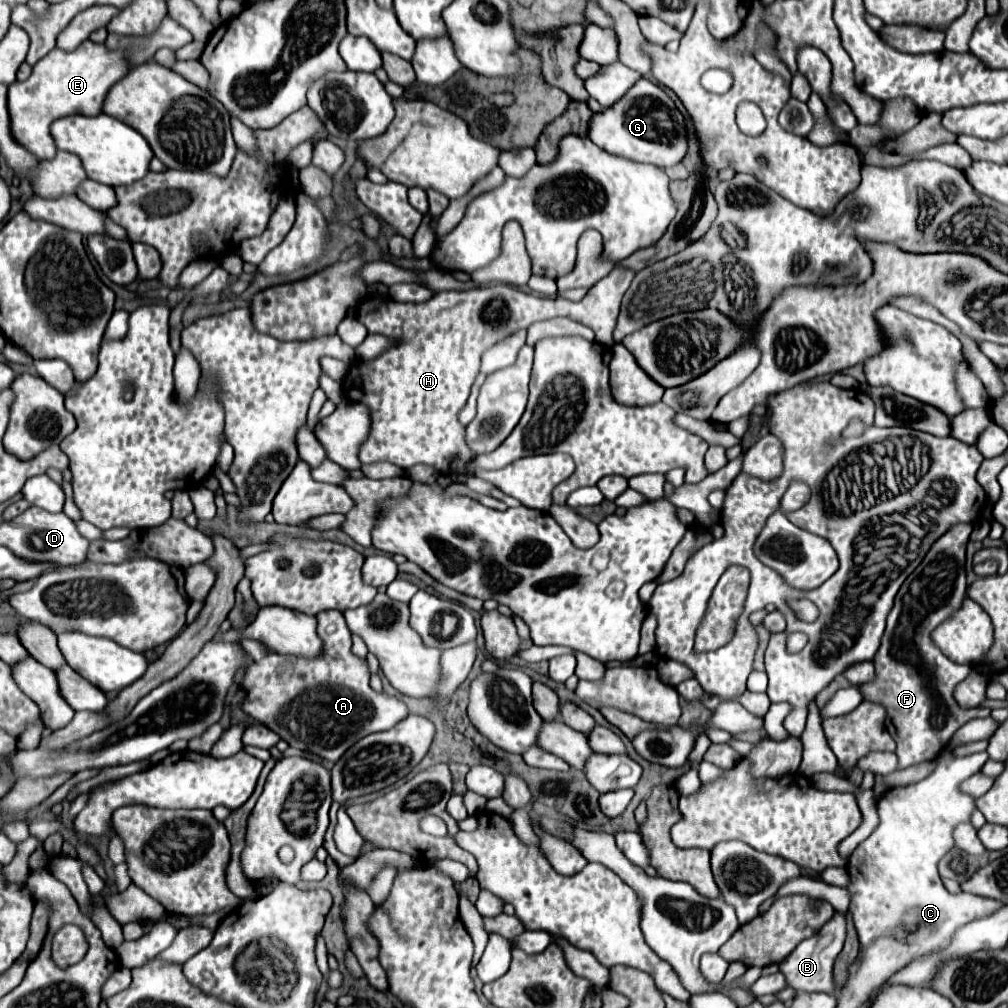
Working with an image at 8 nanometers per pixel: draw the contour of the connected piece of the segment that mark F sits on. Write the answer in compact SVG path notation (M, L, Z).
M971 524L951 526L939 540L935 540L919 568L913 570L913 574L909 574L909 578L901 584L895 606L887 616L881 646L871 660L877 668L877 676L869 680L869 684L857 686L865 702L885 708L887 730L897 742L899 768L935 760L955 730L973 718L989 716L989 710L983 708L963 710L957 706L953 700L953 688L965 680L967 666L959 666L945 658L929 638L931 630L937 628L953 610L957 610L967 594L965 544L971 530Z

